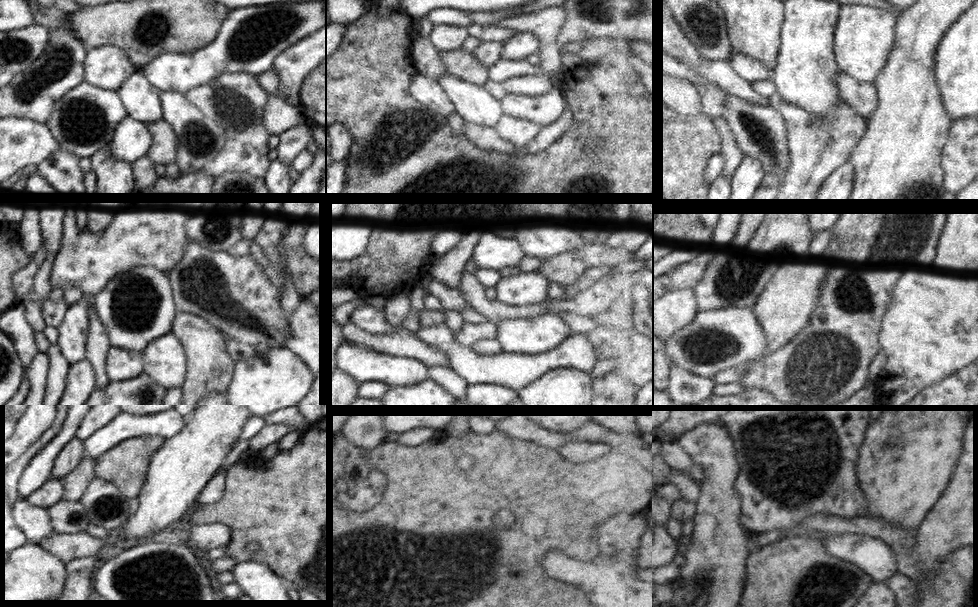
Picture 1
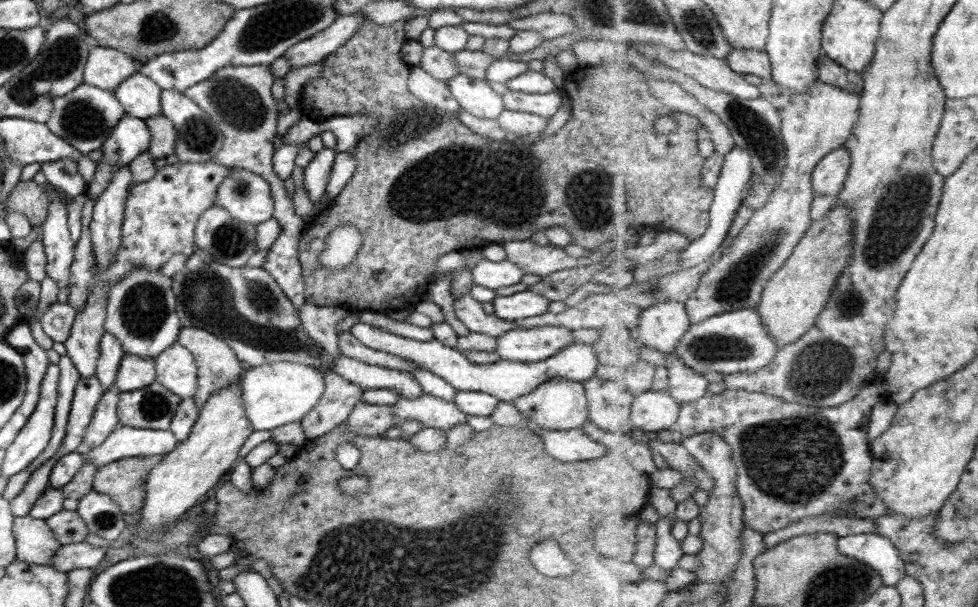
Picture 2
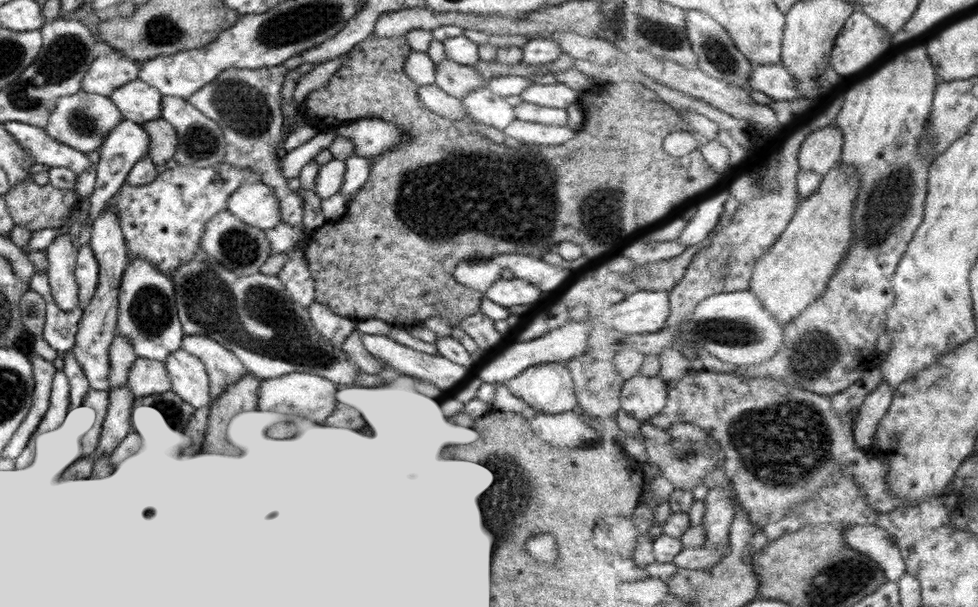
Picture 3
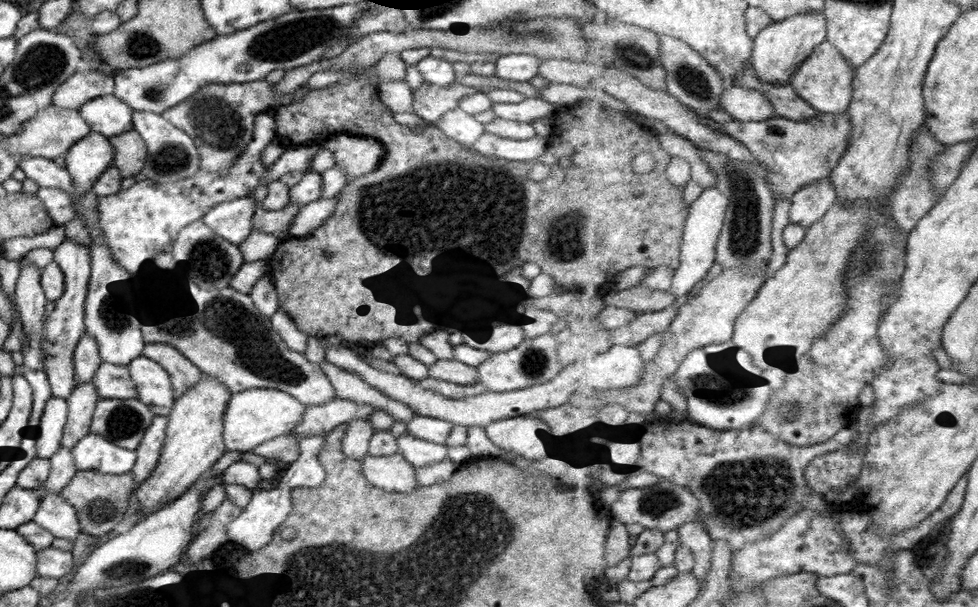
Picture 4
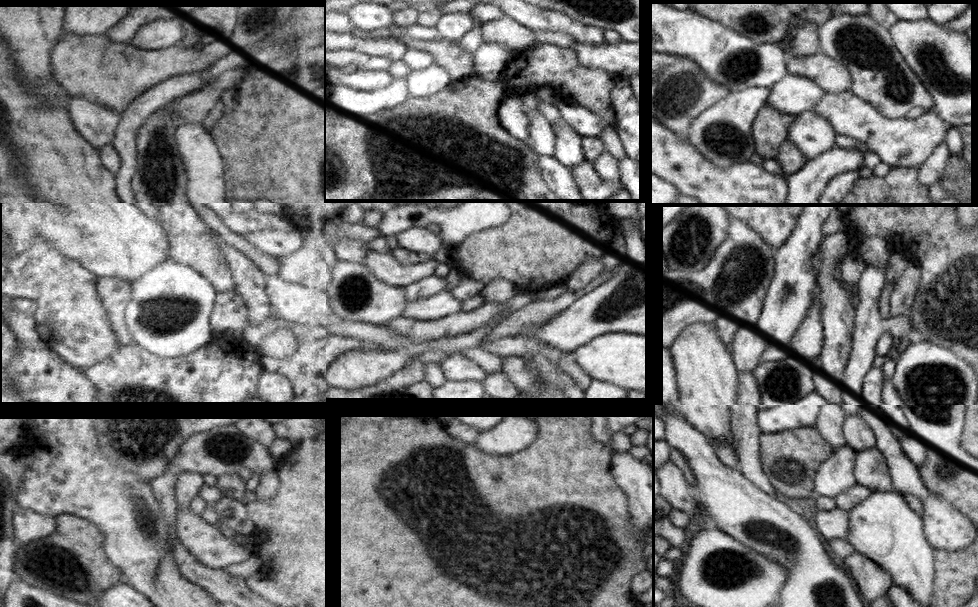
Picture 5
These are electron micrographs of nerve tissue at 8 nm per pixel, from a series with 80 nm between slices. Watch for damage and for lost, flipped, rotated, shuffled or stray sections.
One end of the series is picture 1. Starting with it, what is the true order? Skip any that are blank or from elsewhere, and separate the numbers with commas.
1, 2, 3, 4, 5

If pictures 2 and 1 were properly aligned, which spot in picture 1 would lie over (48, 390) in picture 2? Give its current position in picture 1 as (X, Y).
(41, 378)

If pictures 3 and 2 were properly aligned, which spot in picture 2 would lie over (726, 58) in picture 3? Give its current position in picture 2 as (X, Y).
(712, 39)

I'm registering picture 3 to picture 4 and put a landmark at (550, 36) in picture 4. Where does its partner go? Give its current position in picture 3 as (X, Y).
(579, 17)

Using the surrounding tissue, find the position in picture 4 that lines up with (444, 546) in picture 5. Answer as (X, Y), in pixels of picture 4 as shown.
(453, 590)

